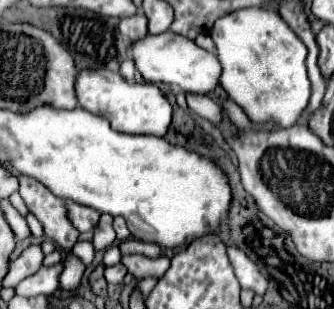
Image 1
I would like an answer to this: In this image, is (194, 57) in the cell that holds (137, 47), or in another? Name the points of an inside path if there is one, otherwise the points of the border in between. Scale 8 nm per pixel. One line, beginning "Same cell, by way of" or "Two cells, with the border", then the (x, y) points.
Same cell, by way of (166, 59)

